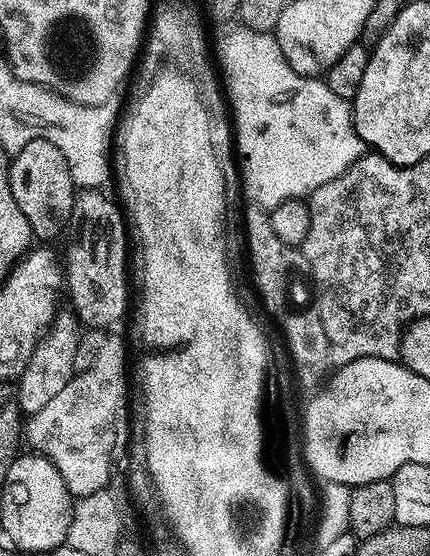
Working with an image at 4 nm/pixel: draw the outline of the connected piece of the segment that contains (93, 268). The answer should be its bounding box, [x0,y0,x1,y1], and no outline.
[64,189,128,329]

